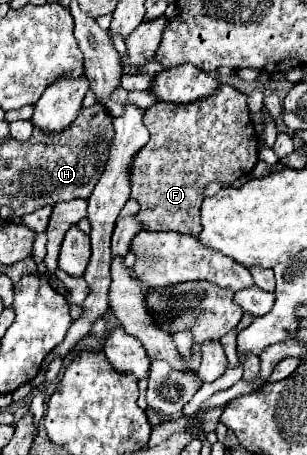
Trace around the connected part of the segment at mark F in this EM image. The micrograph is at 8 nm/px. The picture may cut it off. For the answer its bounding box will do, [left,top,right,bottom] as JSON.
[130,86,258,236]

